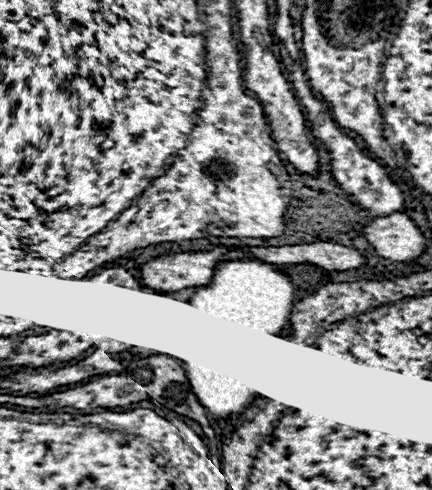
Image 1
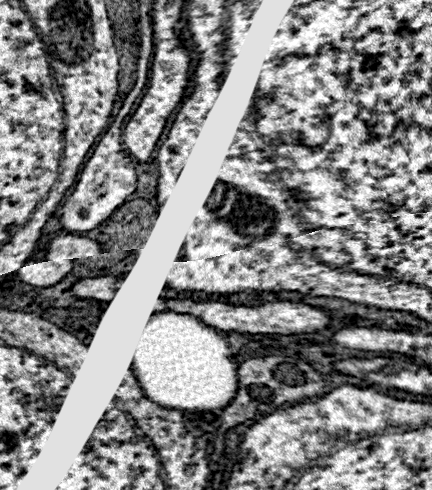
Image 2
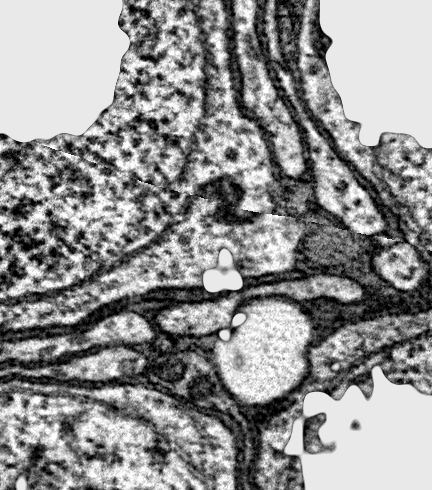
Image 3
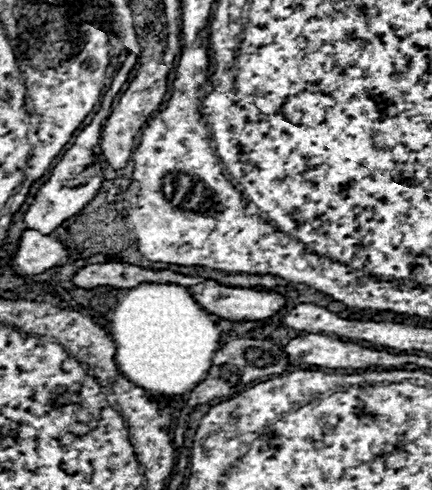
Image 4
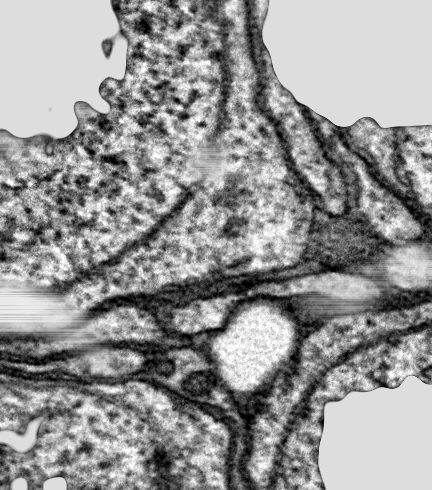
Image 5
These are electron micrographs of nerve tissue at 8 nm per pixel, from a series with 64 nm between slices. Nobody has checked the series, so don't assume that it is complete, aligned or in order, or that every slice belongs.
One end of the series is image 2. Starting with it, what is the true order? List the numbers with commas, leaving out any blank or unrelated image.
2, 4, 3, 1, 5

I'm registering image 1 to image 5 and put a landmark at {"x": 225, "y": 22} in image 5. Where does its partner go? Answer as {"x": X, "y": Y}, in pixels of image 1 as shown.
{"x": 208, "y": 3}

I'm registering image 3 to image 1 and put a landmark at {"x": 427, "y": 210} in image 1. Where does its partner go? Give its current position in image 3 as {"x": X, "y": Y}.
{"x": 420, "y": 234}

